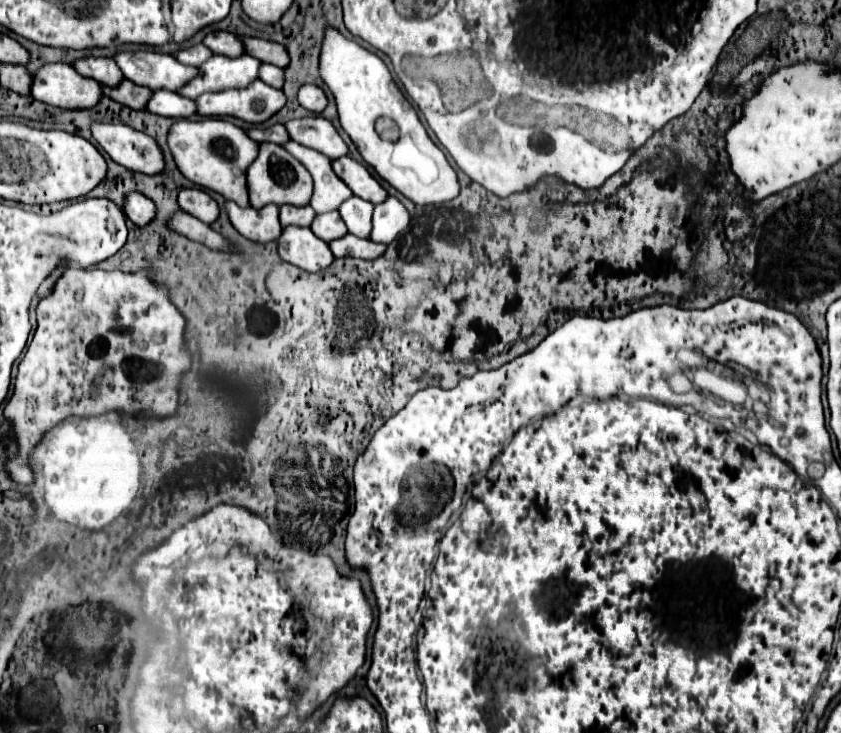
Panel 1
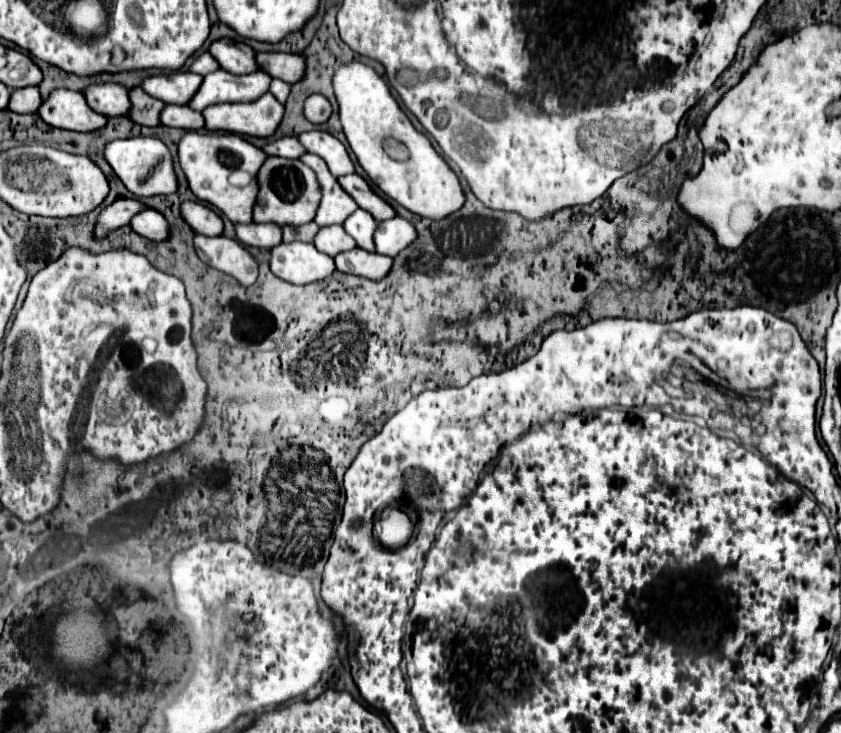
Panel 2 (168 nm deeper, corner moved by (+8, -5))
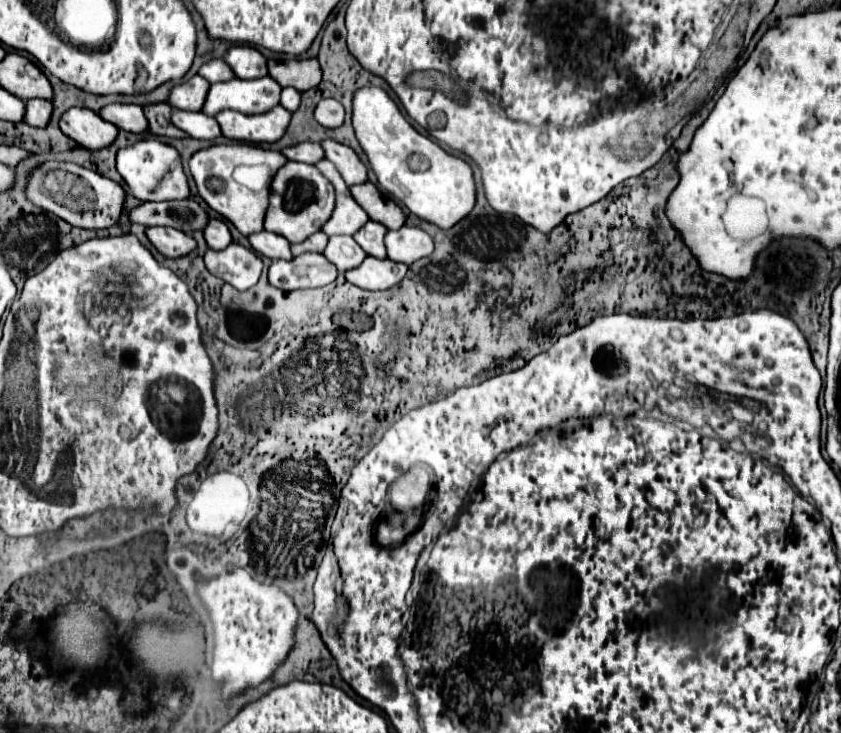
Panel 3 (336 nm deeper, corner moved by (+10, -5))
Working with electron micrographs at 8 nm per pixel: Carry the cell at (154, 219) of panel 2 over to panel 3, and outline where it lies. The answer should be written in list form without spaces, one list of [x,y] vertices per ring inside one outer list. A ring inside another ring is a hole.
[[[147,227],[145,233],[165,257],[183,257],[197,245],[191,235],[173,227]]]

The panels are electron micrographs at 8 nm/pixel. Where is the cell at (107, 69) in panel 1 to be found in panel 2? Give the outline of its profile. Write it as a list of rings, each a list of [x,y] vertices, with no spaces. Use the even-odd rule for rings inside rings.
[[[115,83],[91,85],[85,91],[85,99],[95,113],[103,113],[105,117],[127,117],[131,111],[129,91]]]

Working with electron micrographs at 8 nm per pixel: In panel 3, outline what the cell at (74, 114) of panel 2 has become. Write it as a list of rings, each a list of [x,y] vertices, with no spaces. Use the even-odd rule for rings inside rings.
[[[69,107],[59,119],[61,131],[75,139],[87,149],[101,149],[115,141],[117,127],[109,121],[103,121],[95,111],[85,107]]]

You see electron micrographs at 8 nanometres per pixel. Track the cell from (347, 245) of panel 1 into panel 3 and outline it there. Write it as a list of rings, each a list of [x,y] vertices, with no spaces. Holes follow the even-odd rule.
[[[365,257],[365,261],[357,269],[345,271],[345,279],[361,289],[379,291],[399,283],[405,277],[405,273],[407,273],[405,263],[393,263],[391,259]]]

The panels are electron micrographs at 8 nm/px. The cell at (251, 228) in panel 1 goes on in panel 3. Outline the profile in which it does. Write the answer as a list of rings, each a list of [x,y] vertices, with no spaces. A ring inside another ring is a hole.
[[[259,231],[259,233],[253,233],[247,237],[251,247],[269,257],[269,259],[291,259],[291,251],[289,251],[289,241],[277,233],[271,233],[271,231]]]

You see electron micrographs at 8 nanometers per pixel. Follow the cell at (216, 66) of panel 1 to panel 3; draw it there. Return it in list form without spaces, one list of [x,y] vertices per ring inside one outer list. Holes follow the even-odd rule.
[[[271,77],[261,79],[229,79],[221,83],[213,83],[209,87],[209,93],[205,97],[203,113],[215,115],[223,109],[233,109],[241,113],[265,113],[265,109],[271,109],[279,103],[281,85],[273,81]]]

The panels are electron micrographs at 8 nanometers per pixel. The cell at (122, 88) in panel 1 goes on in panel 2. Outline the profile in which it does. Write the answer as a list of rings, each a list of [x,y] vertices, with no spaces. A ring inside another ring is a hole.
[[[135,87],[129,91],[129,97],[131,97],[131,113],[129,117],[139,123],[139,125],[147,125],[147,127],[157,127],[161,125],[159,121],[159,115],[165,107],[163,101],[147,95],[141,87]]]

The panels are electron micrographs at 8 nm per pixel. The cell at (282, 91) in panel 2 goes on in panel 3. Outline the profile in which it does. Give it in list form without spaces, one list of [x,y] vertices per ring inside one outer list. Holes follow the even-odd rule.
[[[293,87],[281,89],[281,101],[279,101],[279,103],[281,103],[287,111],[297,109],[297,107],[299,107],[299,101],[301,101],[301,95],[299,95],[297,89],[293,89]]]

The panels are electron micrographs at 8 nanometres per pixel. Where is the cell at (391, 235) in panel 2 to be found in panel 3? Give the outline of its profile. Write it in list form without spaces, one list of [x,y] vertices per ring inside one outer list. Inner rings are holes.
[[[403,225],[397,231],[387,231],[385,247],[391,261],[409,265],[421,257],[427,257],[433,251],[433,239],[419,227]]]

